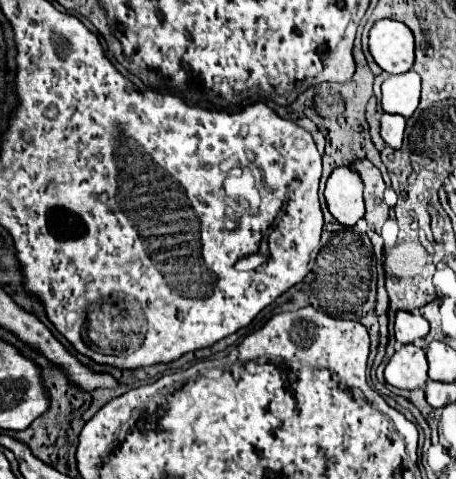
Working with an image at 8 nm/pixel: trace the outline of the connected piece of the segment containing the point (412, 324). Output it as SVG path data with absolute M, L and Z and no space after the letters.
M399 311L395 317L395 339L403 345L413 343L415 339L421 339L429 333L429 323L419 313Z

